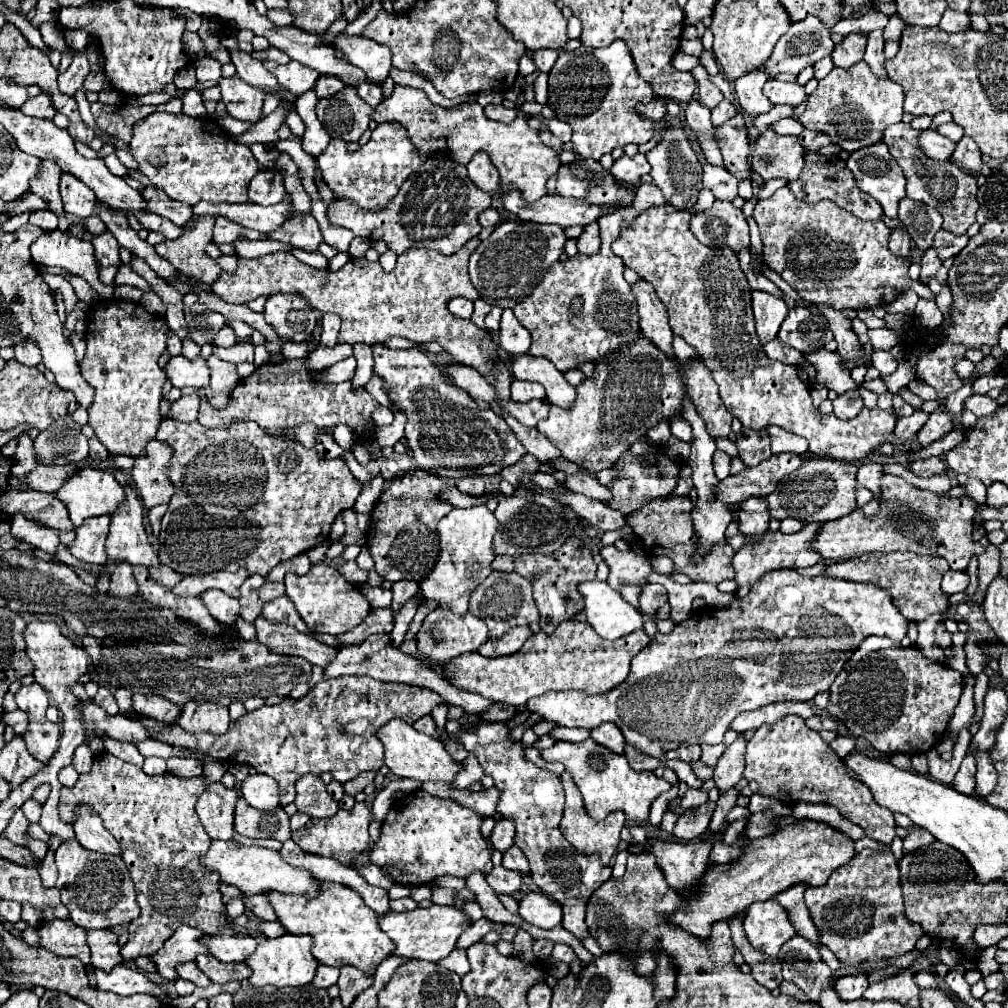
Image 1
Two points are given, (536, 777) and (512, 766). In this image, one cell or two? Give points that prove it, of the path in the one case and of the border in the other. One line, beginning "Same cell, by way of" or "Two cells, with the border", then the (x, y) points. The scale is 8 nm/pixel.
Same cell, by way of (524, 772)

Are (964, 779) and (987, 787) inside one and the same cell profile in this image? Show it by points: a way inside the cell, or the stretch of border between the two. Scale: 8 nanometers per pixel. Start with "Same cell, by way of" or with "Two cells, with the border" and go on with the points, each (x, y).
Two cells, with the border (968, 753), (972, 753), (976, 760), (976, 786), (974, 793), (975, 796)

